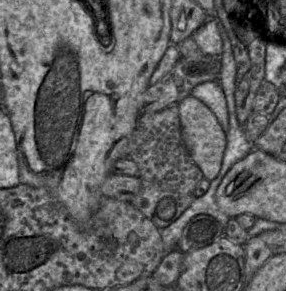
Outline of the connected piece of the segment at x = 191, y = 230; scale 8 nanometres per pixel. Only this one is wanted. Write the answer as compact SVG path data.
M199 214L193 217L183 229L177 249L186 253L203 248L224 234L224 229L218 220L207 214Z

